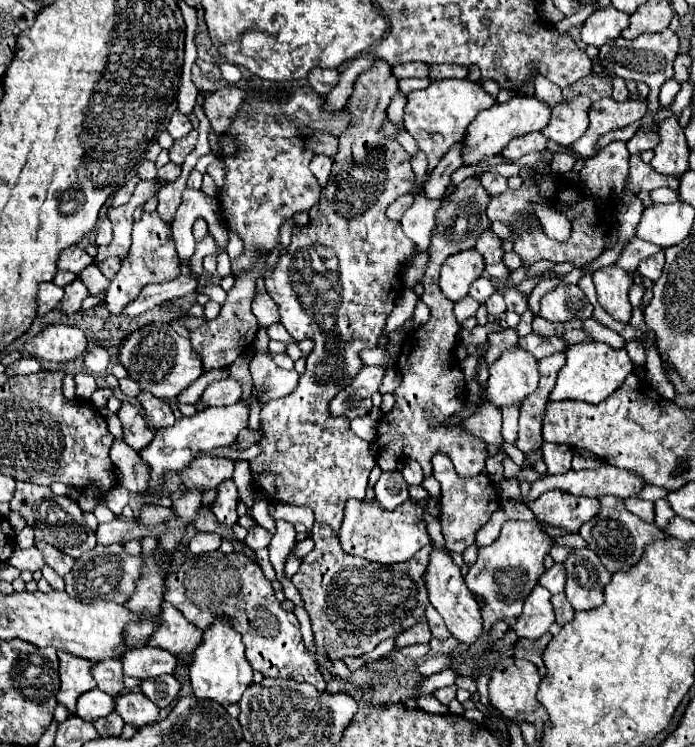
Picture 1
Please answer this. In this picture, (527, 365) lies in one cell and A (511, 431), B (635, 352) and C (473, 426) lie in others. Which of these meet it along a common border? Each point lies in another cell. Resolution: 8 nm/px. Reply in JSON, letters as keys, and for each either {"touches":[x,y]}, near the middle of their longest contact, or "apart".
{"A":{"touches":[509,406]},"B":"apart","C":{"touches":[492,405]}}

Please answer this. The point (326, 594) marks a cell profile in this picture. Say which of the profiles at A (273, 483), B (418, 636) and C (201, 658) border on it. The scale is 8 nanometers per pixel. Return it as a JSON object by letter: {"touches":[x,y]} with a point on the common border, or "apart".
{"A":{"touches":[328,528]},"B":{"touches":[409,627]},"C":"apart"}

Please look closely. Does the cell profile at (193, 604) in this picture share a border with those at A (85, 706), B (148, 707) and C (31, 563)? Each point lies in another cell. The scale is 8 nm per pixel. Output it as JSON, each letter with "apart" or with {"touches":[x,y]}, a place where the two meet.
{"A":"apart","B":"apart","C":"apart"}

